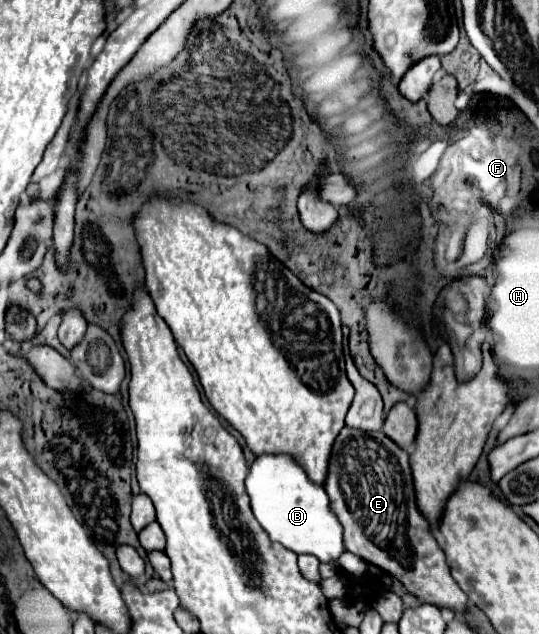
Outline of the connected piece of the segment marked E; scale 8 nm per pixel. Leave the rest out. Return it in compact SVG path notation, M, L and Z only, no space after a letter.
M345 425L333 441L325 491L343 525L347 551L387 571L391 577L399 579L409 593L425 603L455 613L465 611L467 595L451 577L445 553L437 545L429 521L417 507L407 451L397 447L383 433L365 433Z

